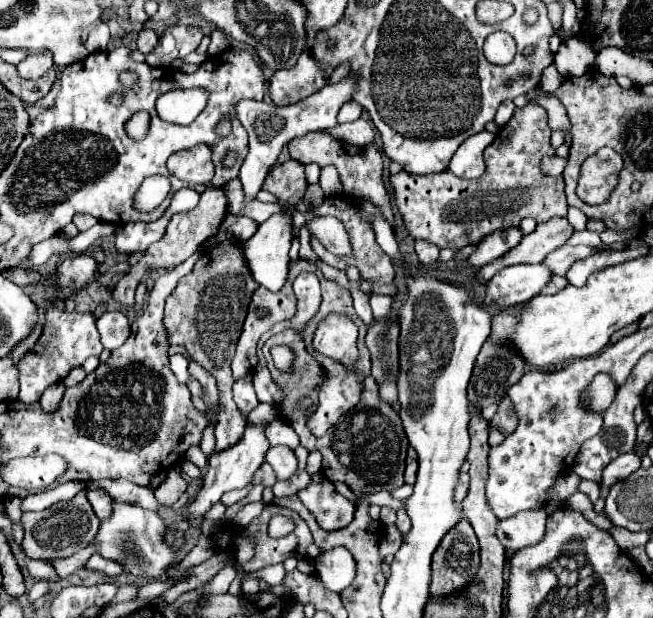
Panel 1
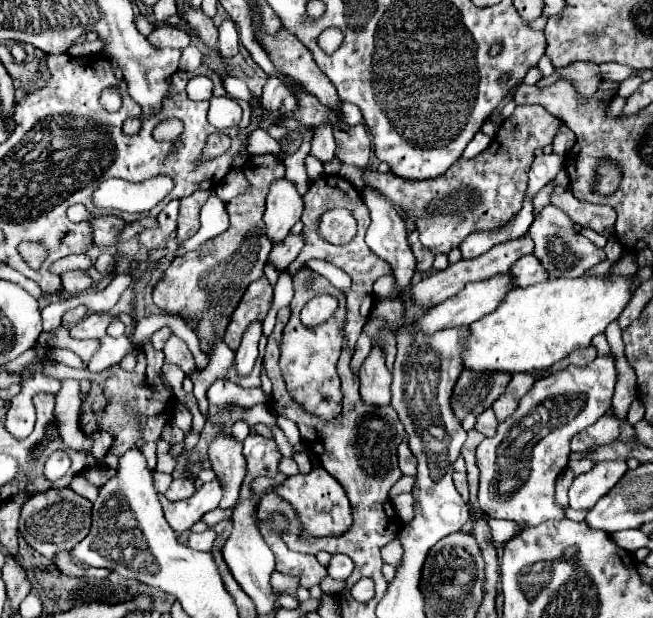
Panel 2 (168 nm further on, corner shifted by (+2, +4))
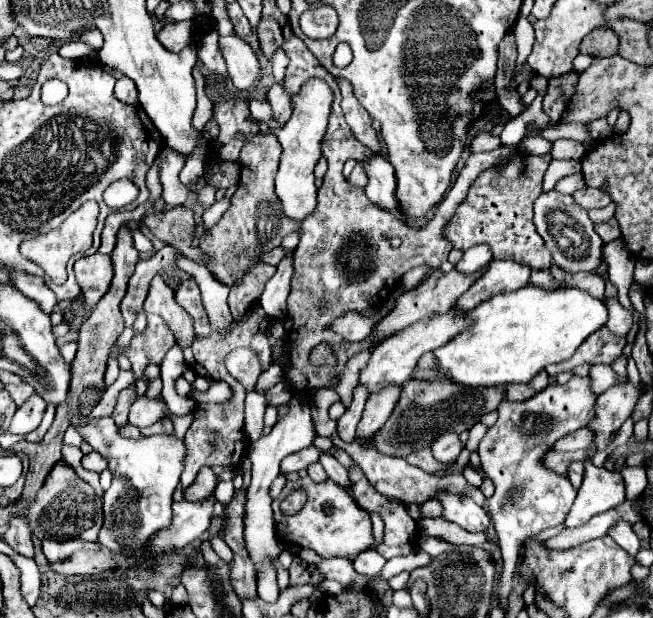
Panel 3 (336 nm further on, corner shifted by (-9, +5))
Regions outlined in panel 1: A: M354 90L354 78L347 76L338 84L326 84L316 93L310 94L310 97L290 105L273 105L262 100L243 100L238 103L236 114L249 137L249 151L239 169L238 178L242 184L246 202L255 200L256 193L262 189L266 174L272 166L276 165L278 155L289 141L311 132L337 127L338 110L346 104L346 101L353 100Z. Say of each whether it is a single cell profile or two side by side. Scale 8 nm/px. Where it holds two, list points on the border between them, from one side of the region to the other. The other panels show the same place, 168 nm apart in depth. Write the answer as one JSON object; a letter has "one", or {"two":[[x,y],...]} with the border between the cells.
{"A":"one"}

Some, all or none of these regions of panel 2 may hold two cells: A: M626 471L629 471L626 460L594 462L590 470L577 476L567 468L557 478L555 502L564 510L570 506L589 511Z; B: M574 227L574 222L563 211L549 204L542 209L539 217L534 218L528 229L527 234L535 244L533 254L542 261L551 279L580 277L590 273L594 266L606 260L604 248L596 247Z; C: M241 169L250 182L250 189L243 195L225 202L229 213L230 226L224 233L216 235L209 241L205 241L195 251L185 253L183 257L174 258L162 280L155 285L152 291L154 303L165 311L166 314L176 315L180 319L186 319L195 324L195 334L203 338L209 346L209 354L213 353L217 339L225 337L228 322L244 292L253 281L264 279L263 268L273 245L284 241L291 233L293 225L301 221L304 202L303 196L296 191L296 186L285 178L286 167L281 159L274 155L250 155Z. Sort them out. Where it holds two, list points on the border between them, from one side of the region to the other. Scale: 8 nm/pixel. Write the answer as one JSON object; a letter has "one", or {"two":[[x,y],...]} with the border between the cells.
{"A":{"two":[[575,476],[567,492],[569,505]]},"B":"one","C":{"two":[[284,178],[278,178],[270,185],[264,201],[262,215],[264,235],[273,244]]}}

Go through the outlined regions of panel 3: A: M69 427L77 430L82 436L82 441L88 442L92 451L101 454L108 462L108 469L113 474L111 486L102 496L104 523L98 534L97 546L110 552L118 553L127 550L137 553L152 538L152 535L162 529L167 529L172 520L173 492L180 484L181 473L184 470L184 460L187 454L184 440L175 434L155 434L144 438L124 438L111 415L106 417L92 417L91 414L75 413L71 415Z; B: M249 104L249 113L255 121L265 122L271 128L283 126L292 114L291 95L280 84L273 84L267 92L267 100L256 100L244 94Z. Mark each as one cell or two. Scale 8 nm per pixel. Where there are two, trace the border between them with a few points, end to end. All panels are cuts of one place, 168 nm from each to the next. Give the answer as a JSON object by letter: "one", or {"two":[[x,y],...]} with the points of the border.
{"A":"one","B":{"two":[[266,101],[271,110],[272,117],[281,125]]}}

